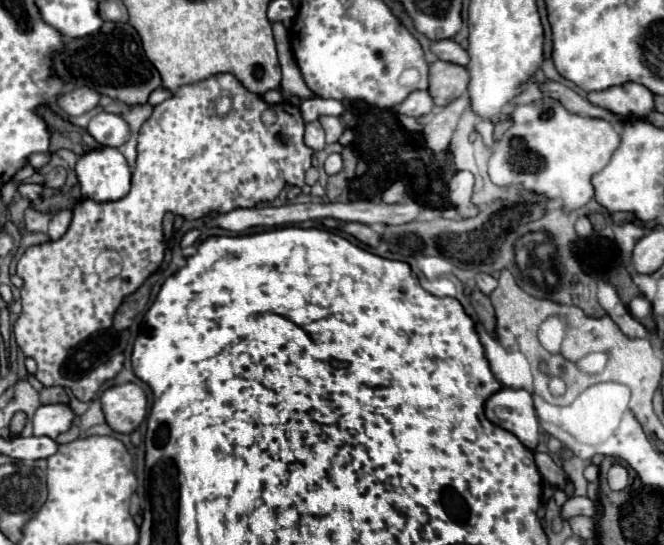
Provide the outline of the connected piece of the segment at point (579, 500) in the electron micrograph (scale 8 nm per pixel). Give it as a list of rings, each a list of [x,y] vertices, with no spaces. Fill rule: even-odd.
[[[571,497],[561,505],[559,513],[565,521],[575,515],[589,515],[591,517],[591,515],[595,515],[595,505],[589,497]]]

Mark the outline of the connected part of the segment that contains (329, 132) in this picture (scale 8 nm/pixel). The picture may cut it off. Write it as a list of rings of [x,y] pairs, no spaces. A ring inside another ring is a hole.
[[[321,117],[319,121],[321,121],[323,129],[325,129],[327,143],[337,143],[337,141],[339,141],[339,137],[343,135],[343,131],[345,131],[343,123],[341,123],[337,117]]]

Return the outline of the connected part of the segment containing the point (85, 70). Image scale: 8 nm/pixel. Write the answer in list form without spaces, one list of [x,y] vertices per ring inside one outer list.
[[[105,23],[95,35],[105,37],[83,37],[83,39],[63,39],[63,49],[53,55],[53,75],[59,75],[67,85],[83,85],[93,91],[119,99],[125,105],[145,105],[153,89],[161,85],[159,73],[145,59],[141,49],[141,39],[129,23]]]

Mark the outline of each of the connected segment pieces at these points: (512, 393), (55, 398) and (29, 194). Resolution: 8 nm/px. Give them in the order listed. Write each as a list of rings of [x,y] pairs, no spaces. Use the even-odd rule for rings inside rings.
[[[503,387],[485,403],[485,415],[491,423],[511,431],[527,449],[539,443],[539,421],[535,415],[531,393],[525,389]]]
[[[43,387],[41,403],[67,403],[67,393],[63,387]]]
[[[21,183],[19,187],[17,187],[17,191],[23,195],[23,197],[27,197],[27,199],[37,199],[37,197],[41,197],[41,191],[43,191],[43,185],[39,185],[39,183]]]

